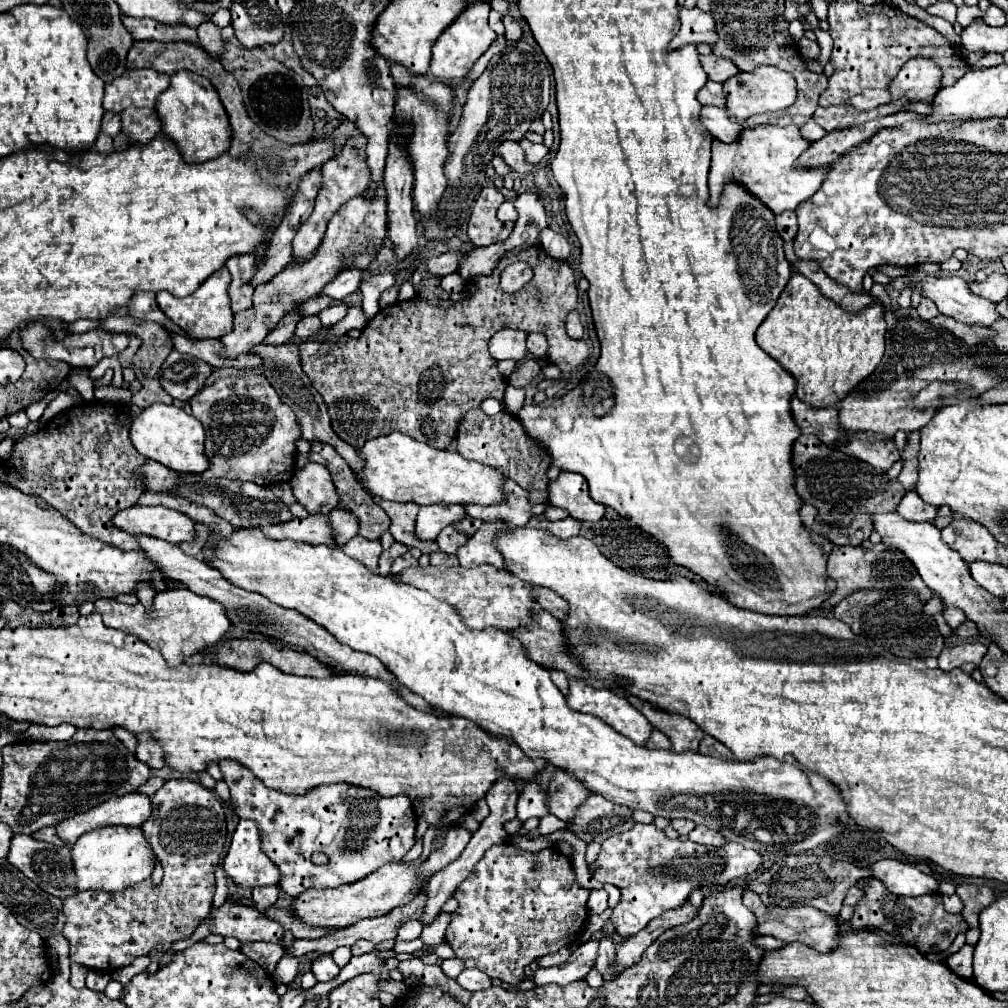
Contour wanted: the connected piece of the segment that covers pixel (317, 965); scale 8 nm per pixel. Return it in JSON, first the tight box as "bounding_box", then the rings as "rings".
{"bounding_box":[312,954,340,982],"rings":[[[324,954],[322,958],[318,958],[318,960],[312,962],[312,972],[314,972],[314,976],[316,976],[318,982],[328,982],[328,980],[334,980],[338,976],[340,968],[332,960],[330,954]]]}

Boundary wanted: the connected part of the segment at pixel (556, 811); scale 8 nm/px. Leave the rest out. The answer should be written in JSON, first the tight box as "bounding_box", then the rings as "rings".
{"bounding_box":[546,768,590,820],"rings":[[[554,768],[554,778],[546,792],[546,806],[550,814],[558,816],[560,820],[568,820],[572,818],[576,806],[580,806],[580,802],[584,802],[588,796],[590,790],[584,788],[584,784],[580,784],[572,772]]]}

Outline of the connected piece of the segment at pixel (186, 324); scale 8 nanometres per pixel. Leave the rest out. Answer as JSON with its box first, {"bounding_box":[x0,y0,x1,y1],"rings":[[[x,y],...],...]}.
{"bounding_box":[156,268,234,340],"rings":[[[222,268],[220,272],[212,274],[194,294],[178,298],[178,296],[162,290],[156,294],[156,302],[158,302],[160,310],[188,334],[188,338],[194,338],[194,340],[222,338],[224,334],[228,334],[232,330],[232,320],[234,320],[234,314],[232,314],[230,302],[228,302],[228,284],[230,284],[230,274],[226,268]]]}

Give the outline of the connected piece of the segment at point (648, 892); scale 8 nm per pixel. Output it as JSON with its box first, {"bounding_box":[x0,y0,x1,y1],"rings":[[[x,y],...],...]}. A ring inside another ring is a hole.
{"bounding_box":[594,824,762,936],"rings":[[[634,824],[628,832],[616,834],[602,842],[602,850],[596,858],[594,878],[600,882],[610,882],[620,888],[620,892],[622,892],[620,904],[612,910],[612,916],[608,918],[608,922],[612,922],[620,936],[632,936],[642,930],[650,920],[662,916],[664,912],[682,908],[694,890],[724,888],[724,886],[728,886],[730,880],[746,878],[746,876],[754,874],[760,866],[762,866],[762,856],[756,850],[748,850],[748,848],[740,846],[738,842],[726,842],[720,848],[702,846],[702,844],[694,844],[690,840],[668,840],[666,834],[662,830],[658,830],[654,824]],[[668,872],[680,880],[668,882]]]}

